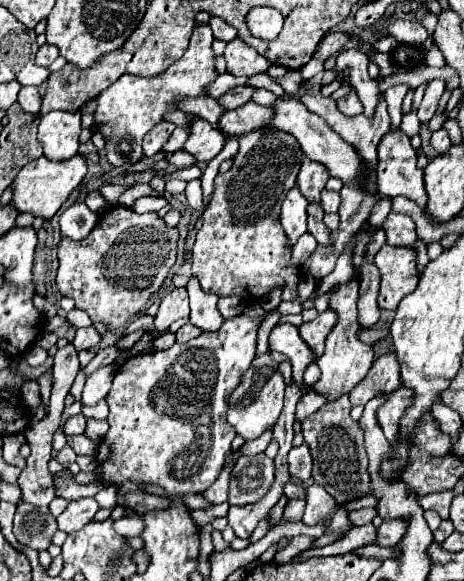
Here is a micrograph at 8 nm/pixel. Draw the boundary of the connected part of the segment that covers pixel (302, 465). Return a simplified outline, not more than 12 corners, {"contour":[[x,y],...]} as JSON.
{"contour":[[308,445],[288,453],[290,475],[306,481],[312,471]]}

